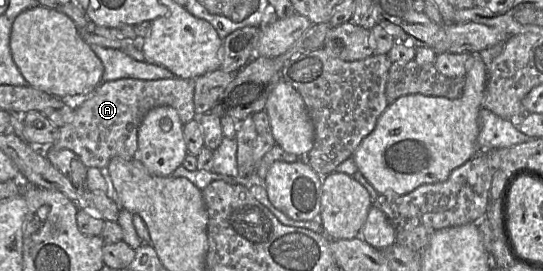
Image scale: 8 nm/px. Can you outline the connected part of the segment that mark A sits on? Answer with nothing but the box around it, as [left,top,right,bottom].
[42,78,195,169]

